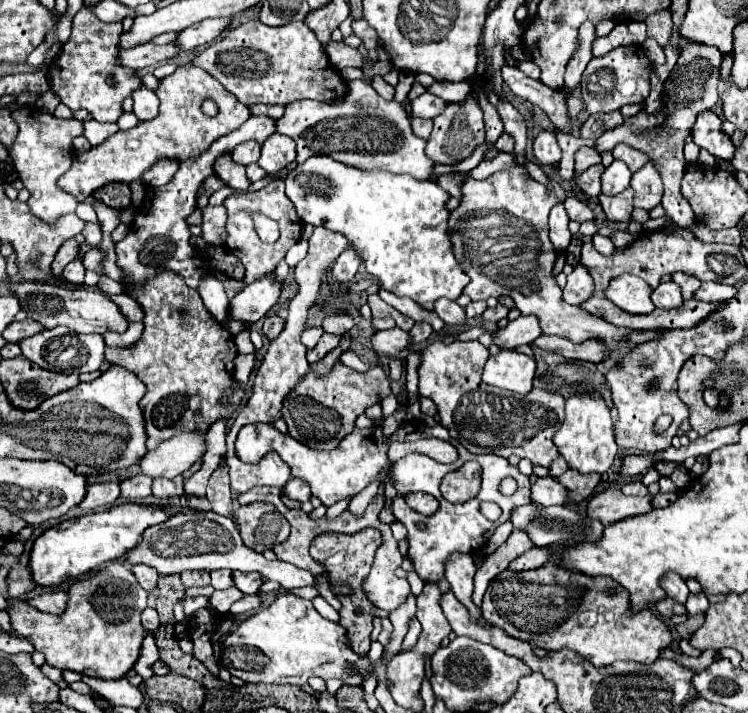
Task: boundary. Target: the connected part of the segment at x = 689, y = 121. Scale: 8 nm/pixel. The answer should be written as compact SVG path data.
M685 41L681 47L681 55L679 55L679 67L673 69L671 77L665 83L665 105L657 115L647 115L645 111L641 111L635 117L629 117L623 125L611 129L609 133L603 133L597 139L597 151L613 151L613 147L617 143L625 143L633 149L639 149L643 153L647 153L653 161L653 165L657 167L663 185L665 185L665 193L663 193L663 201L661 205L665 207L667 215L671 217L671 221L677 227L691 227L695 223L695 213L691 209L691 205L681 197L681 179L683 173L687 169L687 161L683 157L683 141L685 137L691 133L691 125L695 123L695 117L703 111L709 111L717 101L719 101L719 65L723 61L723 55L719 53L719 49L707 47L707 45L697 45L691 41Z

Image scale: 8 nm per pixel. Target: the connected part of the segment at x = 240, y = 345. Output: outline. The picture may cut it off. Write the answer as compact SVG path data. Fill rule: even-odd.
M243 331L243 333L235 335L233 341L235 341L239 353L253 353L253 343L249 341L249 331Z

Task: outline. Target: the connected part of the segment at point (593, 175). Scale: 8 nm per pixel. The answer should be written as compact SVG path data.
M595 165L595 167L589 167L589 169L585 169L583 173L579 173L579 175L575 175L573 179L575 179L575 183L577 183L577 187L585 193L585 195L589 195L589 197L599 197L599 193L601 193L601 173L603 173L603 165Z

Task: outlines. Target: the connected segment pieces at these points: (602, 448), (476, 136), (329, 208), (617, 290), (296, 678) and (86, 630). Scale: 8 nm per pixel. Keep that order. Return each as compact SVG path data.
M575 393L565 401L565 421L553 437L559 453L569 467L581 473L605 473L615 461L617 443L613 437L613 419L609 403L603 401L603 393Z
M473 95L467 97L467 101L463 105L447 105L447 109L433 121L435 121L435 125L433 125L431 137L427 139L427 155L437 163L455 165L455 163L463 161L465 157L469 157L477 145L485 143L483 111L479 109Z
M311 157L287 173L285 193L297 207L301 221L343 233L349 245L359 253L367 273L379 281L381 289L393 295L409 297L423 309L433 311L433 303L439 297L455 301L469 283L469 277L463 273L451 251L447 225L449 209L445 207L449 193L435 181L419 181L411 175L391 175L383 169L355 169L333 161L331 157Z
M621 275L613 279L611 285L605 289L605 297L627 313L645 315L655 309L651 301L651 291L653 289L641 277Z
M293 593L279 595L271 607L243 619L221 643L219 665L245 683L285 683L305 685L309 677L337 677L345 685L361 685L369 669L369 659L351 651L345 629L323 619L311 601Z
M107 563L101 567L101 571L95 577L83 579L83 581L73 581L69 585L69 601L65 607L63 615L51 615L51 613L41 613L37 609L31 609L25 601L15 601L9 609L11 627L27 637L37 651L45 655L45 663L57 669L69 669L77 671L81 675L89 677L99 677L99 679L121 679L125 673L135 665L141 643L147 635L147 629L141 625L141 613L147 607L147 591L141 589L137 583L135 575L131 573L127 563Z

